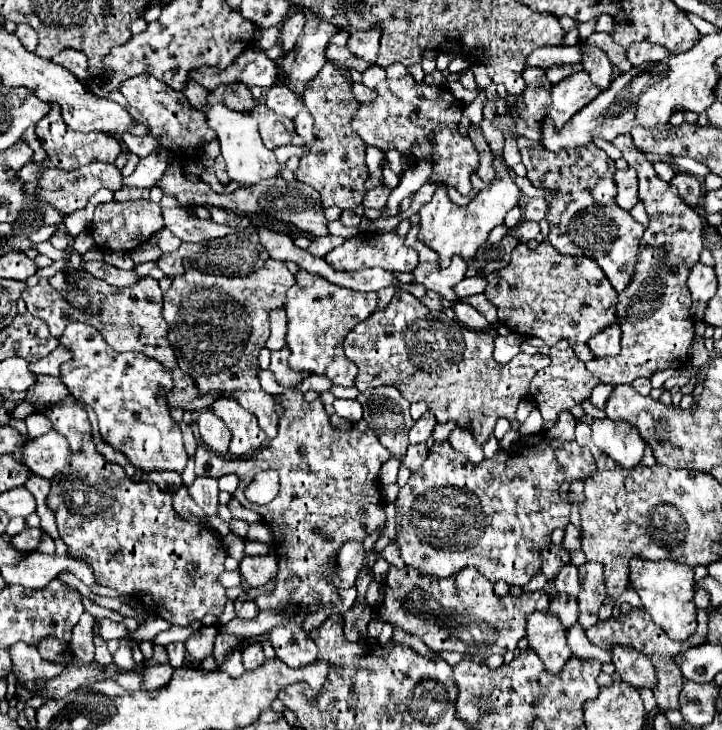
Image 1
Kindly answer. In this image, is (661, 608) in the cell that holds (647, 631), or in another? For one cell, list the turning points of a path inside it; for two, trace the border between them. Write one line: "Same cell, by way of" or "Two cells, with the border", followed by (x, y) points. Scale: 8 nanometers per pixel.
Two cells, with the border (643, 608), (649, 613), (649, 618), (652, 618), (653, 622), (660, 626), (661, 630), (664, 630), (670, 639), (680, 642), (690, 637)

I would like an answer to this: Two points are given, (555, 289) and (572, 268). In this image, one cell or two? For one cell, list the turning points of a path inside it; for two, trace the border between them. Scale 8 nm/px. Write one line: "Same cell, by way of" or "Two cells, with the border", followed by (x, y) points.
Same cell, by way of (566, 280)

